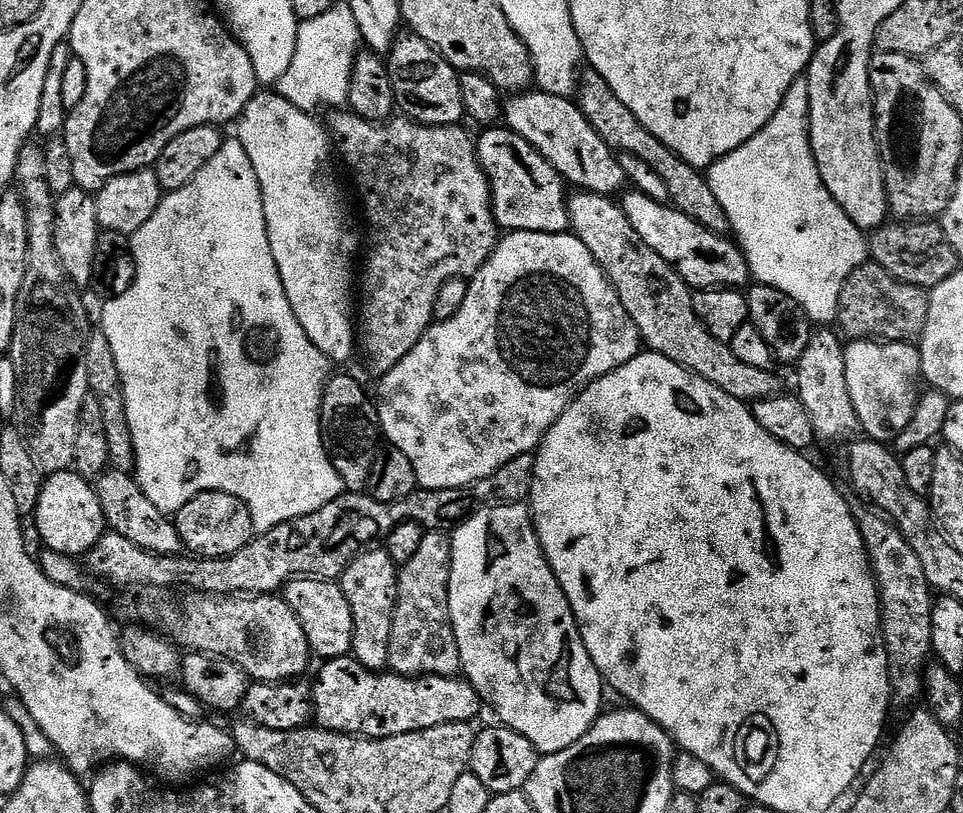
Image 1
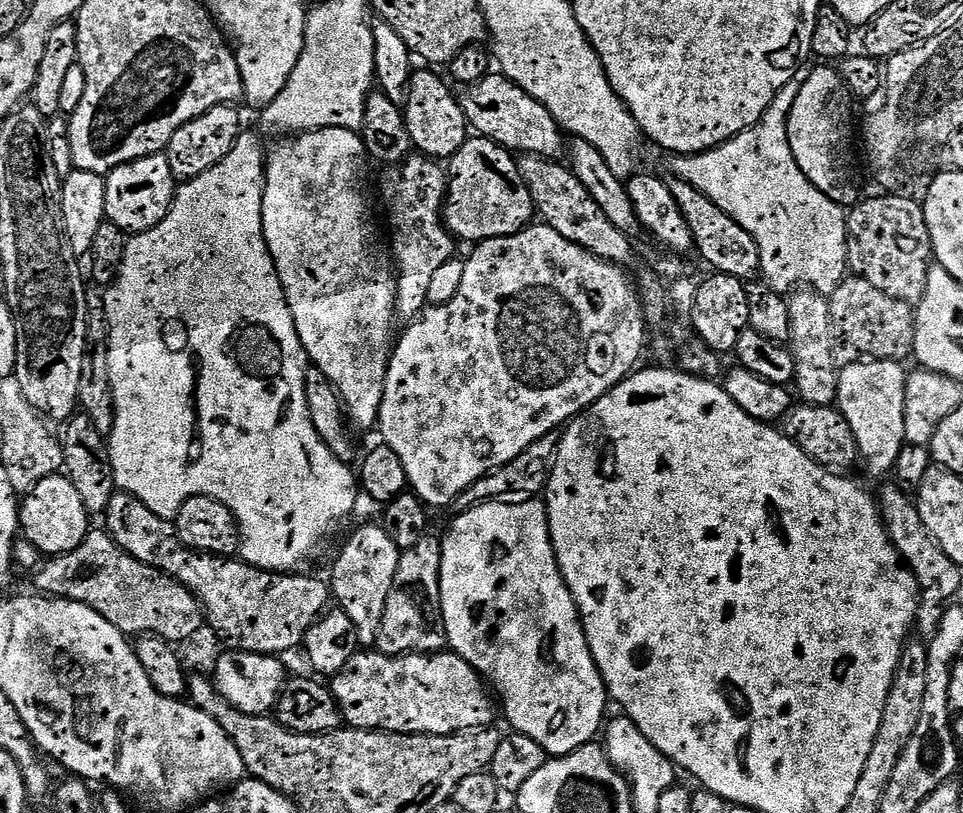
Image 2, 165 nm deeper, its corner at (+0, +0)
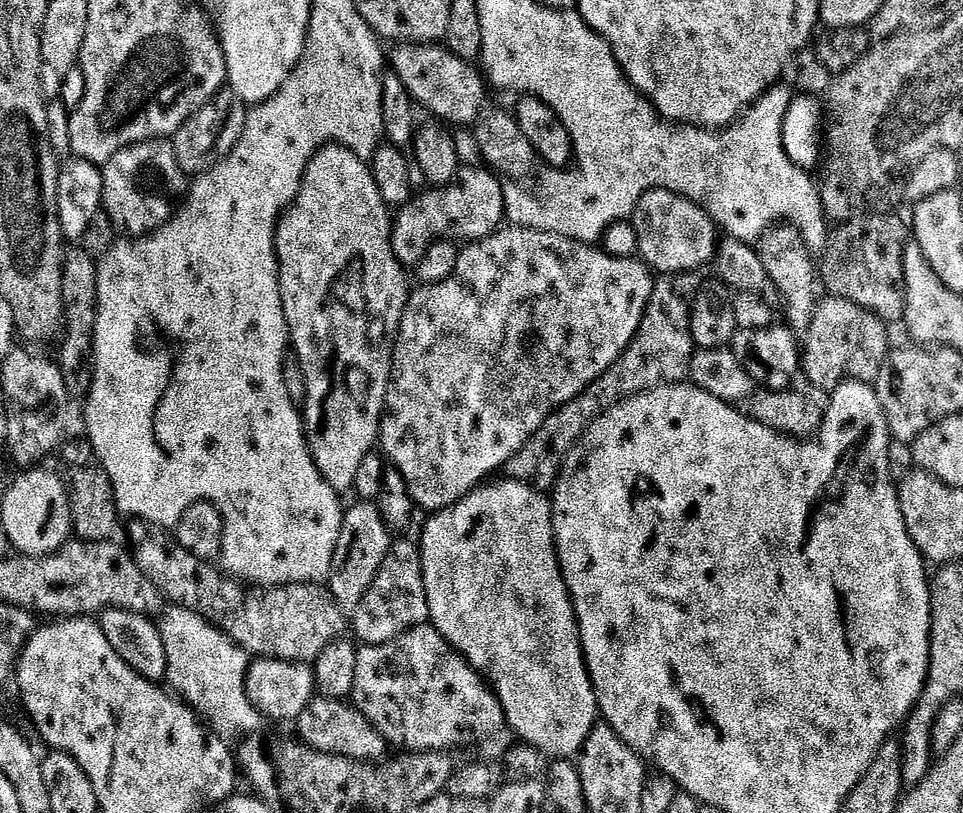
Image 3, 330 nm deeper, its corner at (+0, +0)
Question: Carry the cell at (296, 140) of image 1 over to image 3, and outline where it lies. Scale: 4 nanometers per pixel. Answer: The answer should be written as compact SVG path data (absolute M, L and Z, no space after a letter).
M328 144L316 152L308 163L308 170L304 175L298 198L280 217L280 224L276 227L276 260L280 264L280 293L284 303L284 313L288 319L290 348L302 362L302 370L306 378L306 398L302 405L302 415L308 437L308 448L311 449L312 457L324 480L340 494L353 491L358 478L358 468L362 466L362 458L366 458L366 454L370 454L377 447L380 425L388 402L388 389L393 381L392 358L396 350L396 335L400 332L400 323L410 295L408 280L404 277L405 265L397 262L392 249L393 223L393 213L378 190L378 182L374 178L369 161L354 154L349 148L343 148L341 144Z

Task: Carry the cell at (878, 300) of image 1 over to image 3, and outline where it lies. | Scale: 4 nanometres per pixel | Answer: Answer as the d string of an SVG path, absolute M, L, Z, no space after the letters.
M825 295L802 340L803 375L808 375L813 389L834 390L846 380L875 381L890 355L888 328L869 308L841 296Z

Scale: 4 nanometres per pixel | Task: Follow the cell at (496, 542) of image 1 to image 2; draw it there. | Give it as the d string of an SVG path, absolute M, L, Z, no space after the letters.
M539 499L527 500L521 504L478 504L468 512L459 513L455 519L456 521L449 526L448 533L442 536L440 546L442 550L440 601L448 635L448 648L457 656L462 657L474 671L480 673L481 677L487 681L491 691L498 697L502 716L508 719L509 729L512 732L520 732L526 738L534 738L534 742L538 742L538 746L542 746L549 757L568 756L584 744L593 743L605 723L604 703L609 703L610 697L605 689L598 666L590 654L590 646L586 642L586 634L580 621L580 611L576 609L576 603L566 582L560 577L560 567L556 561L552 535L548 529L547 507Z

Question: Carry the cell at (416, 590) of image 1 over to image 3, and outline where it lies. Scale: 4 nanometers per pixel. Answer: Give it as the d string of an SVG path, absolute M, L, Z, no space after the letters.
M397 539L388 552L382 570L355 609L354 632L360 635L359 643L385 644L420 624L429 623L428 595L424 581L424 557L419 543Z

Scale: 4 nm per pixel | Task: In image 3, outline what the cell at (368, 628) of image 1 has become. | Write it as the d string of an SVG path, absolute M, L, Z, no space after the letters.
M356 502L353 508L349 507L345 511L344 525L336 547L336 562L332 565L330 577L330 591L341 605L359 605L382 570L393 543L393 533L380 513L379 503Z

